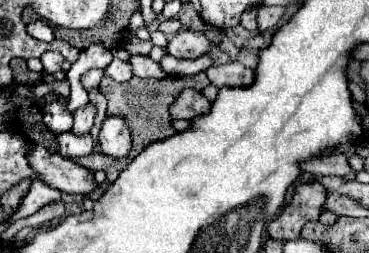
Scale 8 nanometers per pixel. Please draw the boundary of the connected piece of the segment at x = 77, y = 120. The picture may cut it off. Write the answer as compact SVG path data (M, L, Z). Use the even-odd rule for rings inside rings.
M86 103L84 107L78 107L74 111L74 127L72 131L78 135L90 133L92 125L94 125L94 117L96 117L96 105L94 103Z

